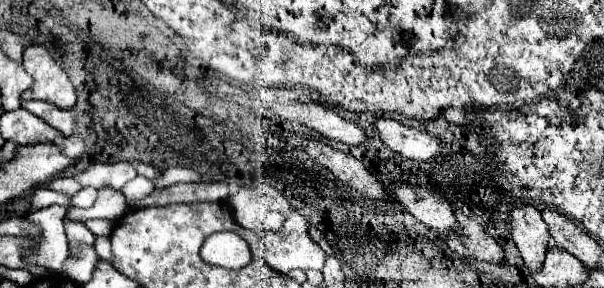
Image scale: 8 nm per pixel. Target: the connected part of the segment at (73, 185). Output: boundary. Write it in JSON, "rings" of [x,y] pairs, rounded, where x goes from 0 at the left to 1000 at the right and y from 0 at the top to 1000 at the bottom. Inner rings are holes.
{"rings":[[[96,615],[96,622],[89,622],[86,635],[79,635],[79,656],[96,663],[96,670],[109,670],[109,677],[123,677],[123,670],[132,656],[132,642],[129,642],[123,622]]]}

